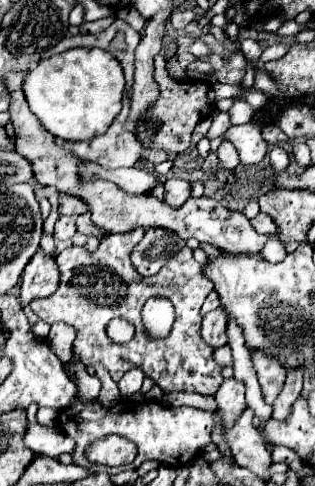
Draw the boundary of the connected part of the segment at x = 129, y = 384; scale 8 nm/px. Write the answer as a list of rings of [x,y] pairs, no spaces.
[[[132,369],[132,371],[128,371],[128,373],[118,381],[122,399],[130,399],[134,393],[138,393],[140,387],[142,387],[142,379],[144,379],[142,369]]]

